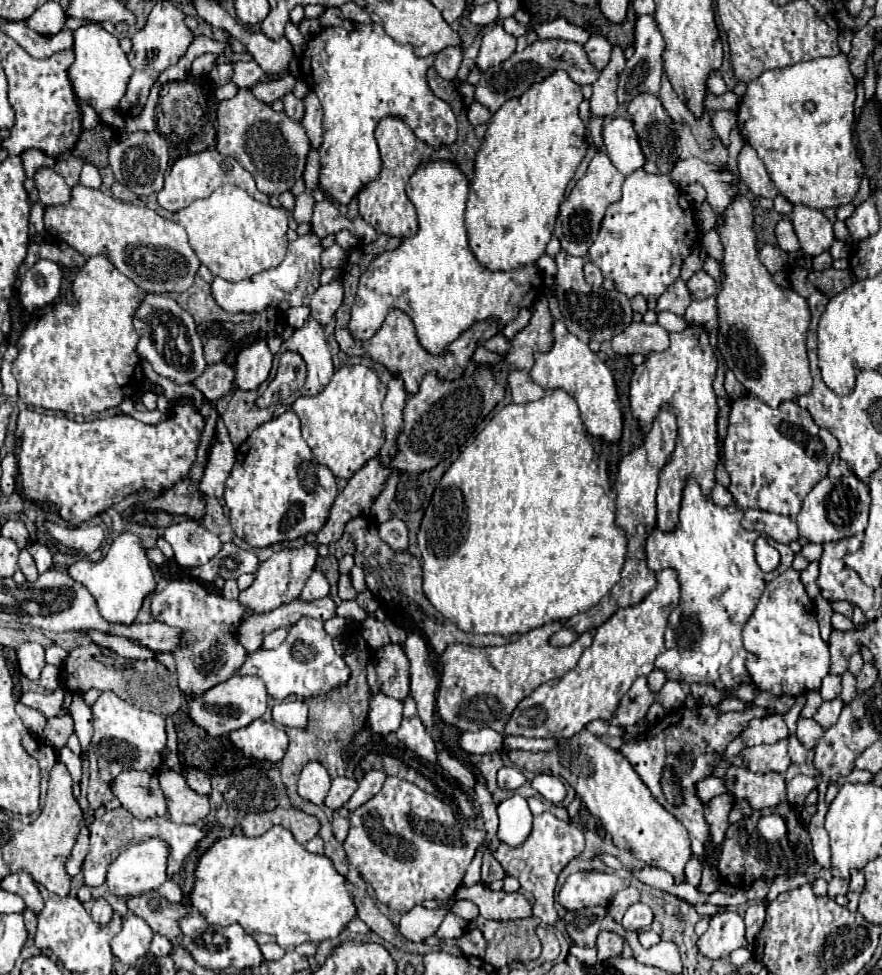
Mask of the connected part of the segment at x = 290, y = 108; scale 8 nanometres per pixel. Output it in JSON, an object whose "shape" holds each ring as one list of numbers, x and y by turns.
{"shape":[[285,93,285,95,281,97,281,101,283,101,283,105,285,105,285,113,287,113,289,117,293,117,295,121,301,121,301,117,303,117,303,113,305,113,303,101,297,99,293,93]]}

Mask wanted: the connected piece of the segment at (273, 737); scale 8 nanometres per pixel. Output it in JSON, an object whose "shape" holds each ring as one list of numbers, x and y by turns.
{"shape":[[257,719,251,725,233,731,231,741,247,757,267,759,273,763,283,759,289,745,285,731,275,727,275,723,263,721,263,719]]}

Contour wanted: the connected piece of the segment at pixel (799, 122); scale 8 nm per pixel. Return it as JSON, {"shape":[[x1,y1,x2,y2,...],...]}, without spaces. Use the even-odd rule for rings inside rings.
{"shape":[[839,53,835,57,813,59,785,69,771,69,761,73,761,77,747,85,747,91,737,109,737,127,743,139,757,151,759,159,765,163,767,173,777,185,779,193,793,205,805,205,811,209,841,207,853,201,863,177,863,163,853,143,853,105,855,77,849,69,847,55],[805,103,813,103,815,109,807,111]]}

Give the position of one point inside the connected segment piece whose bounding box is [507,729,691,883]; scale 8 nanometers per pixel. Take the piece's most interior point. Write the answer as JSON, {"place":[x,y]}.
{"place":[602,777]}

